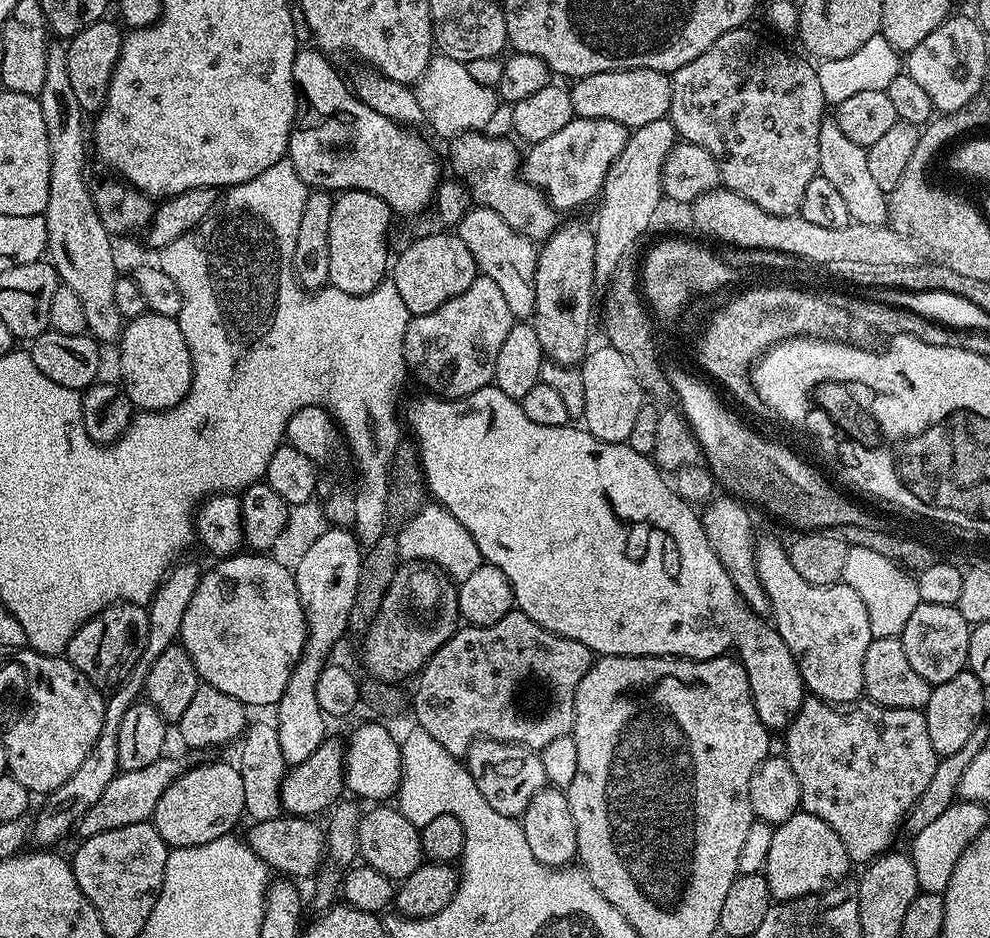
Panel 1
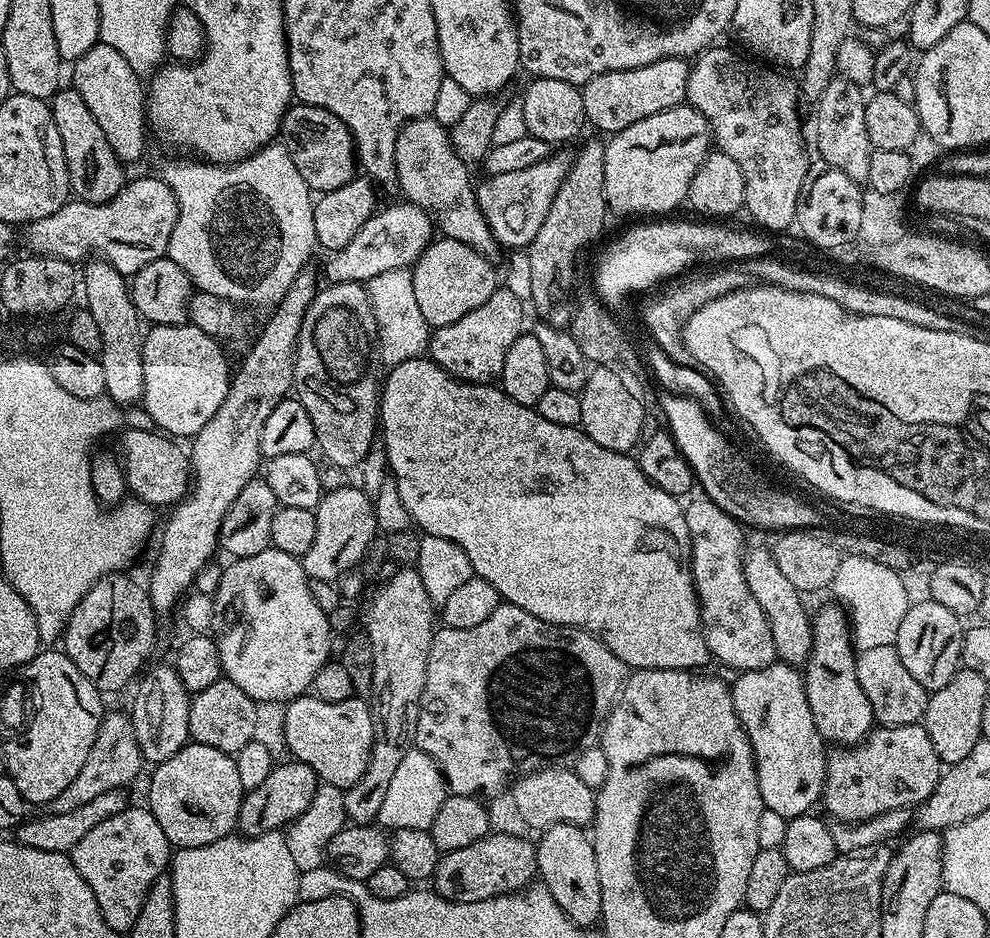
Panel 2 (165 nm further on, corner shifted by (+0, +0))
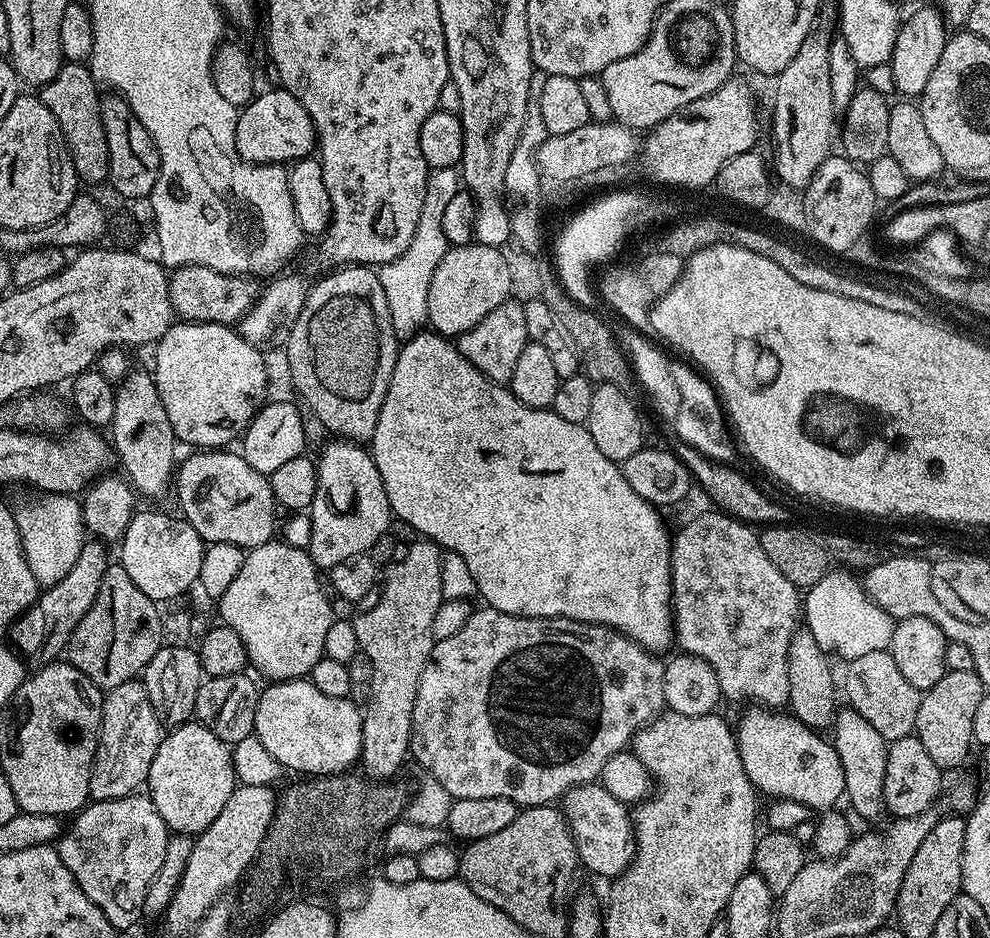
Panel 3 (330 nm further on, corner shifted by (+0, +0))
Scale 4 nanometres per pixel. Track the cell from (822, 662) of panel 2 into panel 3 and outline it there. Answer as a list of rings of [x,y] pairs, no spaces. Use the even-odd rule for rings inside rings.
[[[844,706],[836,713],[835,721],[830,729],[830,742],[836,747],[838,758],[842,762],[842,774],[844,775],[844,796],[846,800],[852,803],[852,808],[864,820],[880,820],[886,816],[886,809],[884,806],[884,783],[886,782],[886,758],[888,757],[889,741],[882,738],[882,734],[878,734],[878,730],[874,730],[874,726],[870,726],[870,722],[866,722],[866,718],[862,718],[862,714],[858,714],[851,706]]]

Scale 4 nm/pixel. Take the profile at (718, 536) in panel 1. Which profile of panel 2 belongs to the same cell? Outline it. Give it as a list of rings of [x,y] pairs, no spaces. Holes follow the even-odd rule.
[[[749,547],[745,551],[744,573],[746,586],[750,586],[750,594],[754,594],[758,606],[762,606],[762,614],[766,614],[770,638],[774,638],[777,661],[793,666],[807,664],[808,654],[812,651],[812,619],[810,612],[804,609],[805,597],[782,575],[782,570],[778,570],[778,562],[774,562],[767,547]]]

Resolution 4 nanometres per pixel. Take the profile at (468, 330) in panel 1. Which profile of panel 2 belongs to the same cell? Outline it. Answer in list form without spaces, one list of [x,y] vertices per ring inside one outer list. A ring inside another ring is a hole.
[[[505,286],[497,287],[494,294],[490,294],[490,298],[486,298],[486,302],[482,302],[482,306],[478,306],[478,310],[470,310],[470,314],[462,314],[462,318],[458,318],[458,322],[450,322],[446,326],[435,329],[431,333],[426,349],[427,355],[435,364],[442,366],[449,372],[451,376],[457,376],[460,380],[469,382],[492,382],[495,381],[502,374],[502,362],[506,362],[506,350],[510,350],[510,346],[514,346],[514,338],[518,338],[525,331],[524,328],[524,308],[526,308],[525,301],[520,300],[517,295],[512,294]]]

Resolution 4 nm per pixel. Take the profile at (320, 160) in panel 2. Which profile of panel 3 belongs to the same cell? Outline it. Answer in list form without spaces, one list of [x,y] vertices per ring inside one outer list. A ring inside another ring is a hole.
[[[282,86],[275,87],[253,96],[236,118],[236,153],[253,166],[288,166],[309,159],[317,151],[316,127],[310,114],[306,114],[306,106]]]

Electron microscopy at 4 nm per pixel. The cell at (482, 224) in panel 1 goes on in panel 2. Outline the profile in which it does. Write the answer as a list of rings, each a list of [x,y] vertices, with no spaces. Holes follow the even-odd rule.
[[[431,115],[411,120],[396,139],[396,184],[409,204],[425,208],[438,225],[441,237],[457,240],[478,254],[496,258],[502,252],[480,207],[473,202],[474,188],[468,185],[469,165],[452,149],[450,132]]]

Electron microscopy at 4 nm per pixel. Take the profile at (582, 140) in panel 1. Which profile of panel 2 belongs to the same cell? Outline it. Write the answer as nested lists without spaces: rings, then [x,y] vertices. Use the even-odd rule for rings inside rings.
[[[549,154],[545,160],[526,170],[510,170],[510,174],[485,175],[484,181],[474,188],[474,203],[480,207],[492,233],[504,250],[524,250],[534,242],[546,214],[550,214],[550,202],[562,186],[570,167],[569,157]]]

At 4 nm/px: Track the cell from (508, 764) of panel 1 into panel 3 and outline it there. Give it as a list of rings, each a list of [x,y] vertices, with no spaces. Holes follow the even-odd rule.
[[[599,782],[579,784],[577,788],[571,788],[562,797],[562,811],[568,820],[568,829],[576,840],[576,849],[580,854],[581,865],[589,868],[596,876],[609,876],[615,878],[621,876],[630,866],[632,855],[636,853],[636,833],[632,830],[632,816],[629,805],[623,804],[614,794],[604,789]]]

